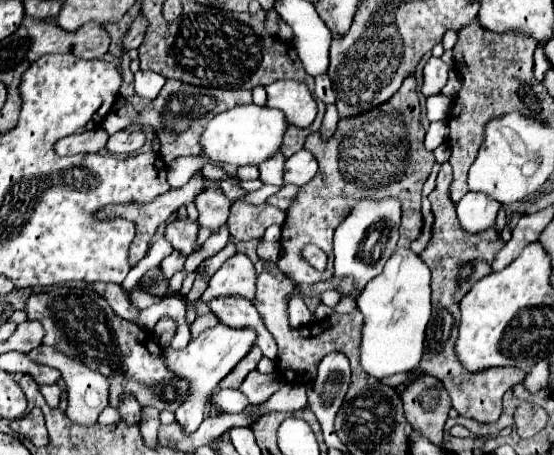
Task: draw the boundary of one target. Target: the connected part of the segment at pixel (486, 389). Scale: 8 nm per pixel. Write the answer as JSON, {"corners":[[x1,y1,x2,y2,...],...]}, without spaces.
{"corners":[[443,162,441,170,437,174,435,190,429,194,433,214,435,214,435,226,433,226,433,238,431,244,419,254,421,260,431,270,431,302,433,302,433,314,427,326,427,338,425,338,425,354,417,370,423,370,429,376,435,376,443,382,447,388,453,408,465,416,473,418,477,422,497,422,501,416,501,400,507,390,517,386,525,372,519,368,487,368,487,372,467,372,463,364,455,360,455,340,459,330,459,302,461,298,473,288,475,282,479,282,483,276,491,274,491,264,495,260,495,252,505,244,497,236,497,228,489,228,479,234,467,234,455,214,455,204,449,200,449,184,451,184,451,164]]}

